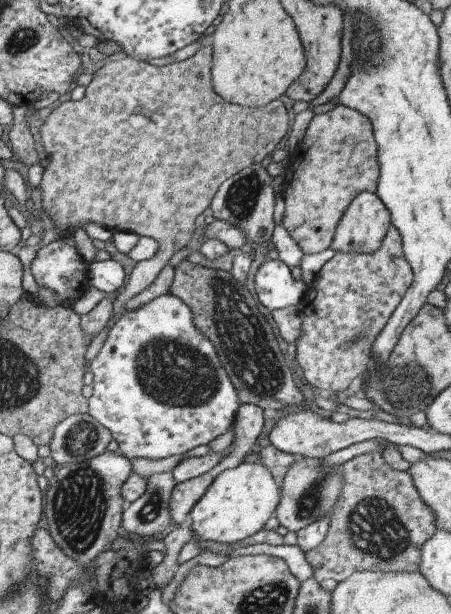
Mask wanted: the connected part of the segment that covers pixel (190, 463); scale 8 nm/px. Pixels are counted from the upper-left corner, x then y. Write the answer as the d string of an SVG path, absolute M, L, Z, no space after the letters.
M232 444L219 453L212 452L204 456L184 456L184 458L180 458L180 462L174 466L174 470L171 472L174 482L180 483L216 469L220 460L226 454L230 454L230 450L232 450Z

